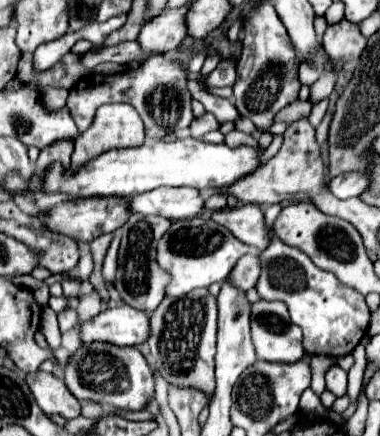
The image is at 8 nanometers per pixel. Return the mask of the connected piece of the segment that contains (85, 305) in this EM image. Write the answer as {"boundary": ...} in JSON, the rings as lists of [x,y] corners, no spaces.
{"boundary":[[[88,292],[88,294],[80,294],[78,304],[76,304],[76,312],[78,312],[78,324],[86,322],[86,318],[94,318],[94,314],[100,312],[100,298],[96,292]]]}

